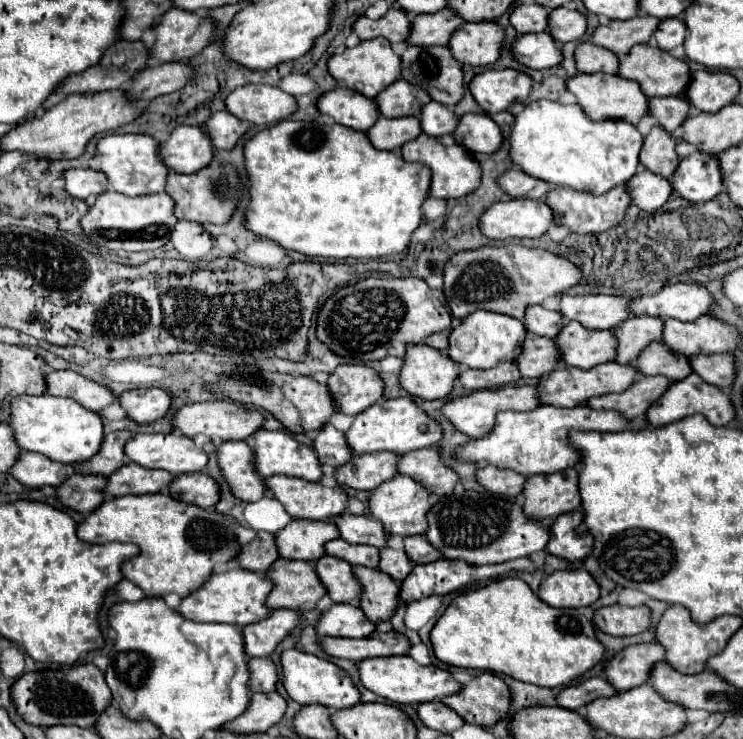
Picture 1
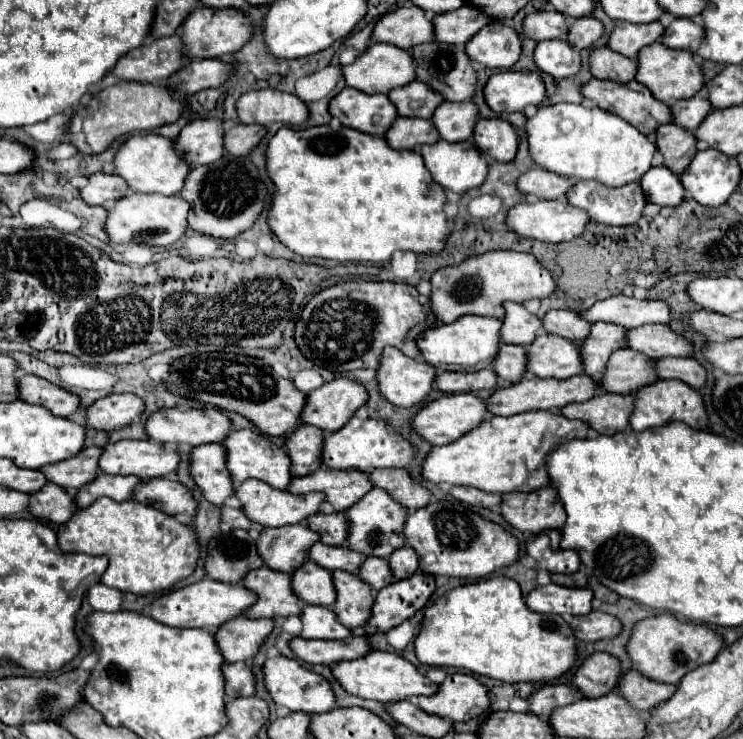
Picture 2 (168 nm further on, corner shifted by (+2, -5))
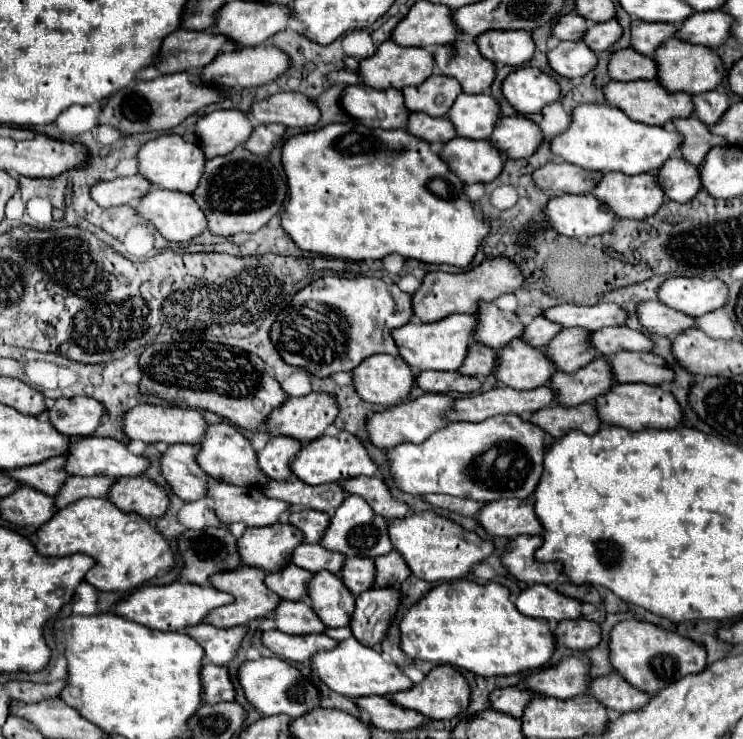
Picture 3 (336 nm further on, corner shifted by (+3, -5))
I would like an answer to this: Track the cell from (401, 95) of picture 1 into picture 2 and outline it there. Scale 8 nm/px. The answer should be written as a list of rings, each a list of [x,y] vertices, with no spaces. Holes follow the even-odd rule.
[[[411,82],[403,88],[393,88],[389,98],[395,102],[399,116],[417,116],[417,118],[431,118],[435,108],[445,100],[441,92],[433,90],[425,82]]]

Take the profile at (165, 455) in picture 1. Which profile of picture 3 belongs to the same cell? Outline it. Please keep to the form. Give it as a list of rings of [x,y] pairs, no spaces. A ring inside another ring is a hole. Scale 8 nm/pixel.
[[[88,436],[72,442],[68,450],[68,474],[72,476],[142,476],[150,468],[146,456],[136,456],[126,444],[112,438]]]

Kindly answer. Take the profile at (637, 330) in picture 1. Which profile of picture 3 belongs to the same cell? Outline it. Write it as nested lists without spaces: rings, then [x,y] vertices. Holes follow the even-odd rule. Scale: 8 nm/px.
[[[566,328],[548,344],[546,356],[562,372],[576,372],[598,356],[598,350],[592,350],[590,346],[590,336],[590,330]]]

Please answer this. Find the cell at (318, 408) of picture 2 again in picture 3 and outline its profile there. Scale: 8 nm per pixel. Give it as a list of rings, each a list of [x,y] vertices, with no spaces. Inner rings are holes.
[[[310,392],[302,398],[288,398],[266,420],[266,430],[278,430],[300,442],[316,440],[334,424],[338,416],[338,402],[334,394]]]

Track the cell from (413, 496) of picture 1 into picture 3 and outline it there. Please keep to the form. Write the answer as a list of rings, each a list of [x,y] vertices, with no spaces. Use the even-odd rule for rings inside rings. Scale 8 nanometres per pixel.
[[[352,494],[342,502],[342,506],[332,516],[330,526],[320,544],[328,550],[348,554],[348,558],[354,558],[354,556],[378,558],[378,556],[384,556],[394,550],[394,546],[388,538],[388,520],[380,518],[378,514],[372,514],[372,508],[368,506],[368,502],[364,502],[364,498],[356,498]]]

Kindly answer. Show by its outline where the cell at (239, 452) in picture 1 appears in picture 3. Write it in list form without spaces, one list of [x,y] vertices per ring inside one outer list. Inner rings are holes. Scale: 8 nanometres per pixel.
[[[172,444],[162,458],[162,474],[172,492],[186,502],[206,498],[204,486],[208,486],[208,474],[196,466],[198,444]]]

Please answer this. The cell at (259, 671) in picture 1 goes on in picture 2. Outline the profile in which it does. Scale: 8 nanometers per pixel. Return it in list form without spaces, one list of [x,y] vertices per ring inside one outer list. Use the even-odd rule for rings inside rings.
[[[245,662],[235,664],[223,664],[221,672],[225,676],[225,694],[229,698],[239,696],[253,696],[255,694],[255,676],[247,668]]]

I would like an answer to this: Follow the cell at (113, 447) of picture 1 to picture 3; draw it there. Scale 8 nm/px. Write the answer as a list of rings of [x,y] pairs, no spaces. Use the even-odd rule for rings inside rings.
[[[56,456],[56,458],[50,458],[50,462],[40,462],[18,470],[6,470],[6,474],[48,496],[56,496],[64,486],[66,478],[70,478],[70,474],[64,470],[66,460],[68,460],[66,456]]]

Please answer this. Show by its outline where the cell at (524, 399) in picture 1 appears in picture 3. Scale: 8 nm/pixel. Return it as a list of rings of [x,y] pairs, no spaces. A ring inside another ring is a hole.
[[[424,394],[416,400],[408,400],[408,402],[392,406],[384,412],[378,412],[378,414],[370,416],[366,422],[370,440],[378,448],[394,448],[402,442],[420,444],[420,442],[428,440],[436,430],[442,430],[448,424],[446,412],[452,410],[452,402],[454,402],[454,398],[446,396],[446,394]]]

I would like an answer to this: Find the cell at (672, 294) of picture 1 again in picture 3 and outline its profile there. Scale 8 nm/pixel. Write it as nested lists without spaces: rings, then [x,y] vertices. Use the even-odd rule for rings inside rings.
[[[598,302],[594,306],[576,306],[576,304],[562,304],[548,308],[544,316],[552,322],[562,324],[564,328],[580,326],[586,330],[600,330],[604,326],[624,326],[628,320],[628,312],[618,304]]]

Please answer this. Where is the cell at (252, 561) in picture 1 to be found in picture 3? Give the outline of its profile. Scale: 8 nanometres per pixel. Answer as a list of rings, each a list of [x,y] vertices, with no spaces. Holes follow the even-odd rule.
[[[202,528],[202,530],[186,530],[178,540],[178,550],[184,558],[184,570],[182,578],[186,578],[192,584],[208,584],[210,576],[216,572],[236,570],[242,566],[240,554],[236,552],[236,538],[226,528]]]

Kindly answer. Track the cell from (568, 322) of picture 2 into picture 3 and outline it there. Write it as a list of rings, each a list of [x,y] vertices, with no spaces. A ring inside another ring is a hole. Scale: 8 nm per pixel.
[[[536,316],[536,318],[526,326],[522,340],[528,342],[528,344],[532,344],[532,346],[536,346],[536,348],[544,348],[544,346],[548,346],[548,342],[550,342],[560,330],[562,330],[560,324],[550,322],[550,320],[544,318],[544,316]]]

